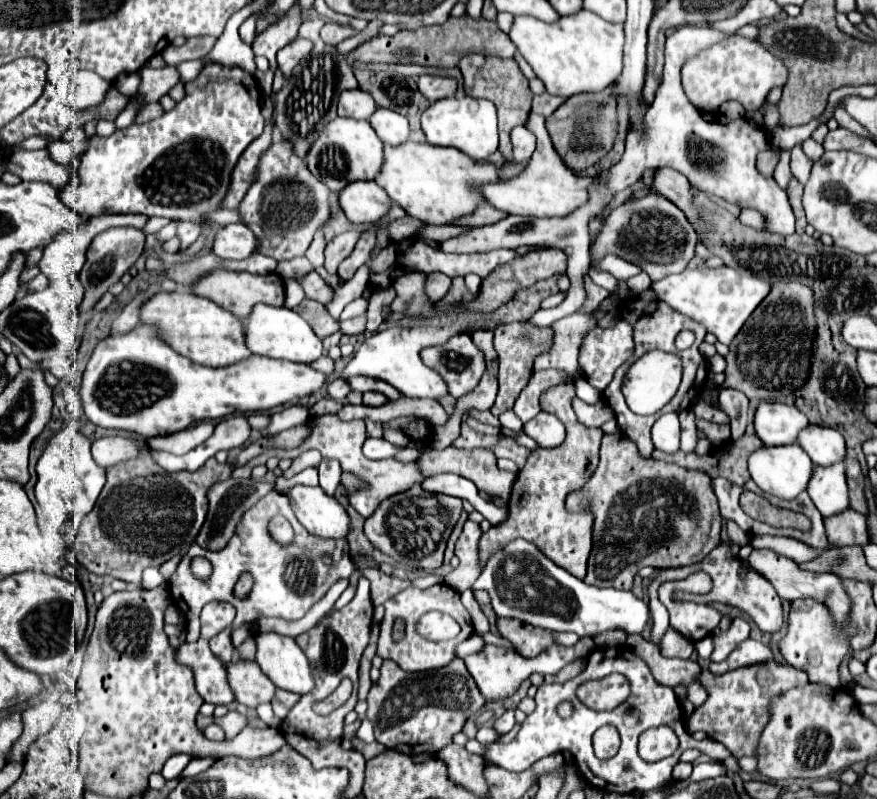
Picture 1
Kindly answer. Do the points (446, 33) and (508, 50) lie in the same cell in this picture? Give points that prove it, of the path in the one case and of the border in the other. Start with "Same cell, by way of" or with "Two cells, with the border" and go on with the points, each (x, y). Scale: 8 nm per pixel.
Same cell, by way of (476, 39)

